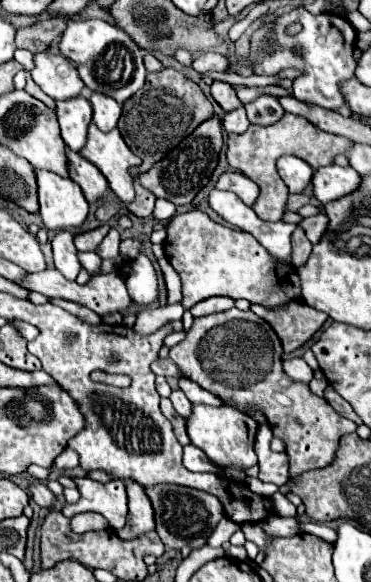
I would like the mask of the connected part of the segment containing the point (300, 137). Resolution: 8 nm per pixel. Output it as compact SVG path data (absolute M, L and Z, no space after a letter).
M284 113L284 117L280 121L276 121L274 125L268 125L268 127L250 125L246 133L230 135L226 141L226 147L228 147L226 159L232 169L244 173L260 187L260 195L252 205L254 213L258 213L258 217L262 217L264 221L278 221L284 213L286 197L288 197L288 189L276 171L278 157L296 155L296 157L304 159L308 165L312 165L312 169L318 169L324 165L332 165L334 157L340 153L346 153L346 149L350 145L352 143L346 137L320 131L310 121L306 121L298 115L292 115L292 113Z

